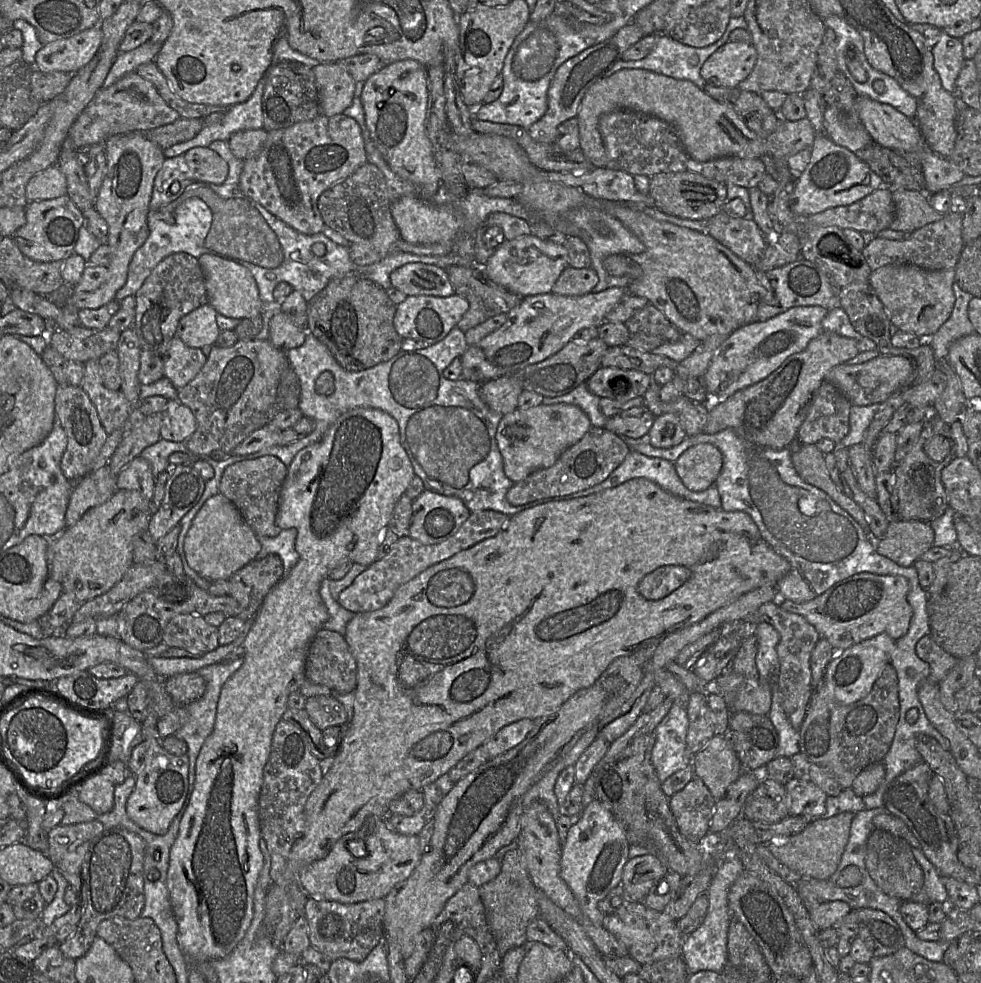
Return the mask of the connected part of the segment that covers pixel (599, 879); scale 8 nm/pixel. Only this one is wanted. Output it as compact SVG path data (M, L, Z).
M597 798L583 808L568 830L562 846L560 876L577 899L583 914L595 925L602 926L603 921L598 903L621 884L629 848L624 828Z

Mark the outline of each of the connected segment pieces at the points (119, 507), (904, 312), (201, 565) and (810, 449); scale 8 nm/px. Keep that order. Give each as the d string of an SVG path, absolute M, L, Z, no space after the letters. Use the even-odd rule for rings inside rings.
M119 489L105 503L89 509L73 526L66 527L58 536L50 538L48 548L49 577L62 585L62 591L83 604L108 592L125 575L133 562L133 539L148 529L157 509L152 501L137 490Z
M890 264L883 266L875 271L871 272L871 275L869 277L869 283L873 290L875 291L876 295L878 296L879 300L882 302L885 310L888 313L889 319L891 321L891 324L895 326L897 330L911 333L915 336L917 336L919 339L921 339L921 344L924 342L924 339L933 335L937 332L937 330L940 328L940 326L945 323L949 317L951 316L954 303L955 303L955 295L953 292L953 284L955 282L955 269L947 269L947 270L937 270L937 271L929 271L922 269L918 266L911 265L911 264Z
M224 495L210 497L194 517L184 540L187 563L210 582L228 580L235 572L256 558L261 543L237 507Z
M802 444L798 451L792 452L791 459L796 472L806 483L827 493L870 535L870 525L863 509L832 481L825 465L824 455L815 444Z

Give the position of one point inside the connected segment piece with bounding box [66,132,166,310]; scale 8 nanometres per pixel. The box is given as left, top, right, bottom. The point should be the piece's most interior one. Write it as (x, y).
(133, 161)

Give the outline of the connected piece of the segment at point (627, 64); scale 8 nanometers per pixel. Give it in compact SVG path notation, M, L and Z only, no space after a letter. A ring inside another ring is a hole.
M731 17L723 36L715 43L703 48L696 48L682 44L674 40L667 33L659 33L655 48L645 58L634 61L621 59L605 73L605 77L609 77L622 69L645 69L674 79L691 81L704 91L707 82L700 75L702 65L709 56L729 41L730 33L738 28L747 29L747 23L744 17Z

